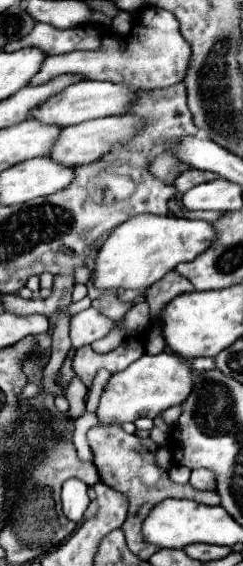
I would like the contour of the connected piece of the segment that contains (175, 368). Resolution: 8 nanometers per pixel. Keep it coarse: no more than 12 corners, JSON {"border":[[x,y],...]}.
{"border":[[166,351],[110,377],[106,425],[184,403],[194,369]]}

